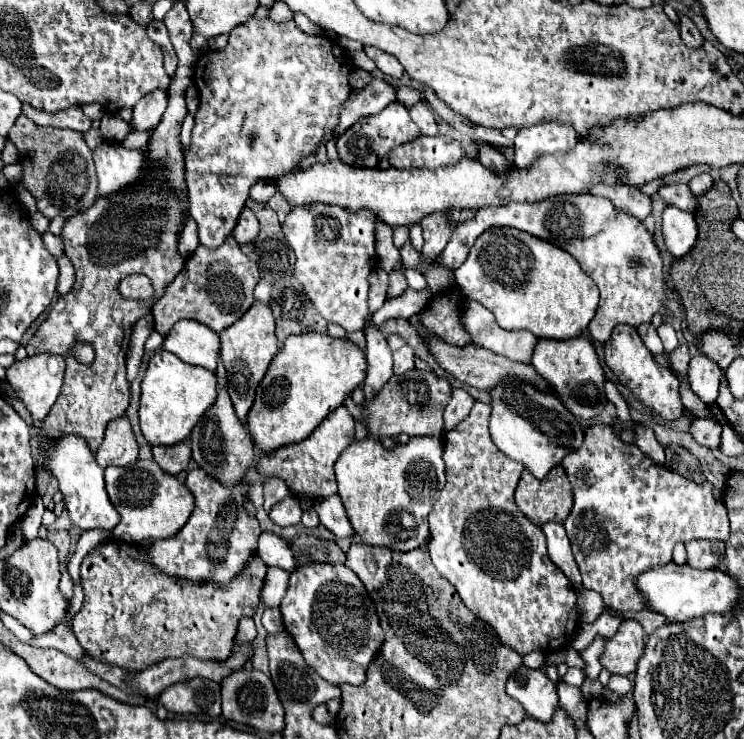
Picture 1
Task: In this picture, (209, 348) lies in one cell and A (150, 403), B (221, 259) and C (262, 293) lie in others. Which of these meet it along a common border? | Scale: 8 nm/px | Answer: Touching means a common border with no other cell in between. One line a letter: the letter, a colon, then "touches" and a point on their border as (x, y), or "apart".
A: touches (184, 361)
B: touches (196, 321)
C: apart

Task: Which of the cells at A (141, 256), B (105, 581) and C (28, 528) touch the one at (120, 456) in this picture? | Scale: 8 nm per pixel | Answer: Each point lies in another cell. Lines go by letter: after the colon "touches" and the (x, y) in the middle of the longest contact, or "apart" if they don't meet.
A: touches (106, 428)
B: apart
C: apart

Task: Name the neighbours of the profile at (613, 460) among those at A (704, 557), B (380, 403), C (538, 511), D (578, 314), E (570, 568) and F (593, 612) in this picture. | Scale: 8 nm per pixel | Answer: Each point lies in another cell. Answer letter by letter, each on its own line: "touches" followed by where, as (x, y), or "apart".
A: touches (706, 539)
B: apart
C: touches (571, 491)
D: apart
E: touches (573, 554)
F: touches (597, 594)

